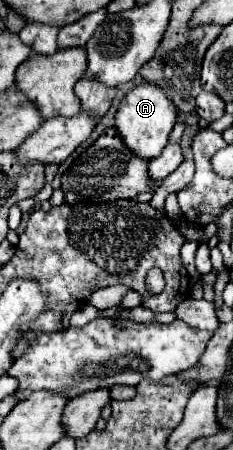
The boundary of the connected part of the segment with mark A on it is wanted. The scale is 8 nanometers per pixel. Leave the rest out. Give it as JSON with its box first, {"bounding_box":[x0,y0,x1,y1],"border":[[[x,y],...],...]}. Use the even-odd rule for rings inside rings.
{"bounding_box":[114,82,178,160],"border":[[[144,82],[144,84],[138,84],[134,90],[130,90],[124,96],[124,100],[116,112],[114,126],[118,128],[118,132],[122,132],[124,144],[128,144],[138,156],[152,160],[152,158],[160,156],[160,152],[168,144],[168,138],[172,134],[176,118],[178,118],[178,108],[164,94],[164,90],[152,82]]]}

